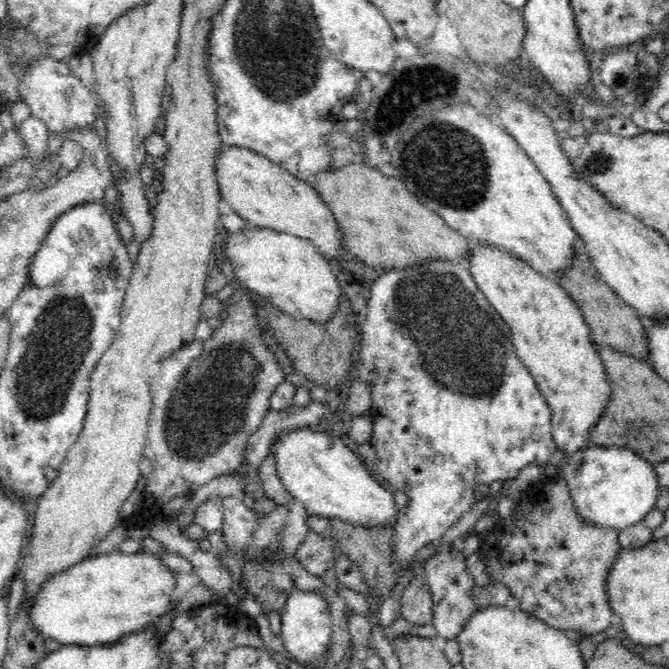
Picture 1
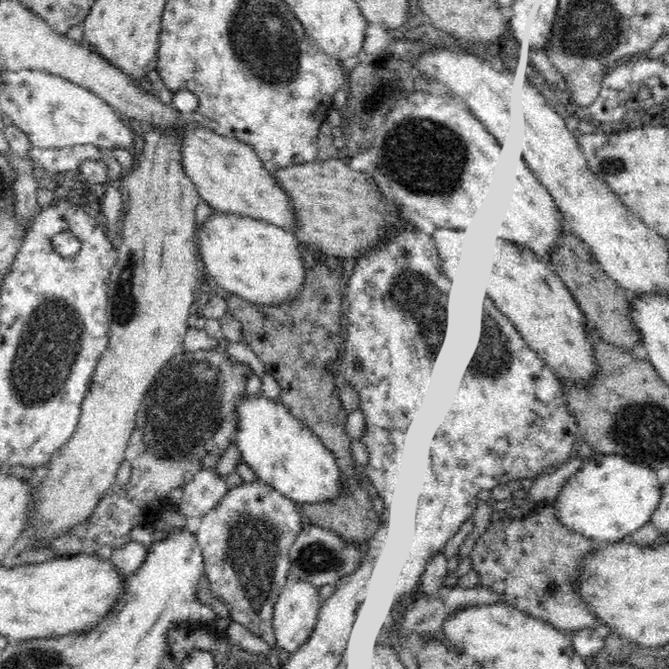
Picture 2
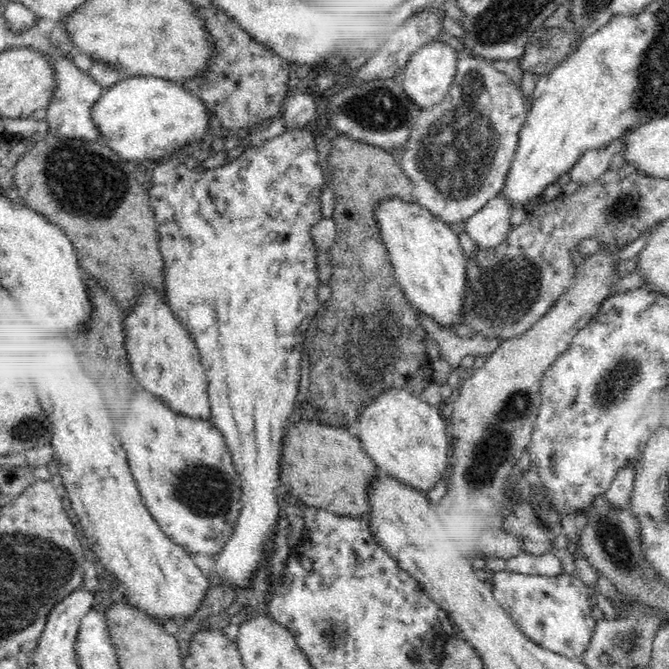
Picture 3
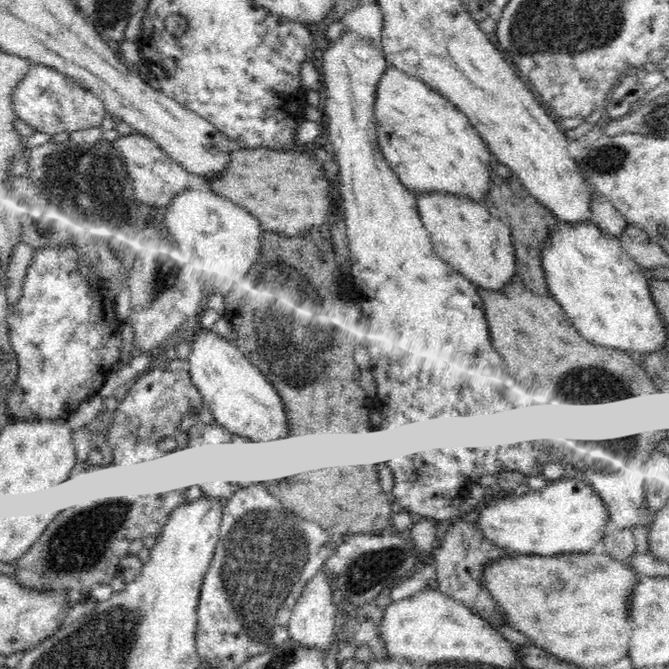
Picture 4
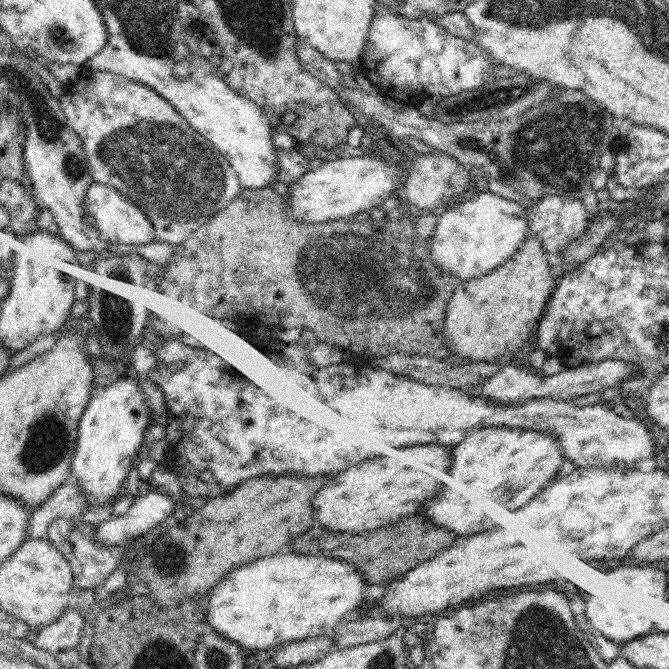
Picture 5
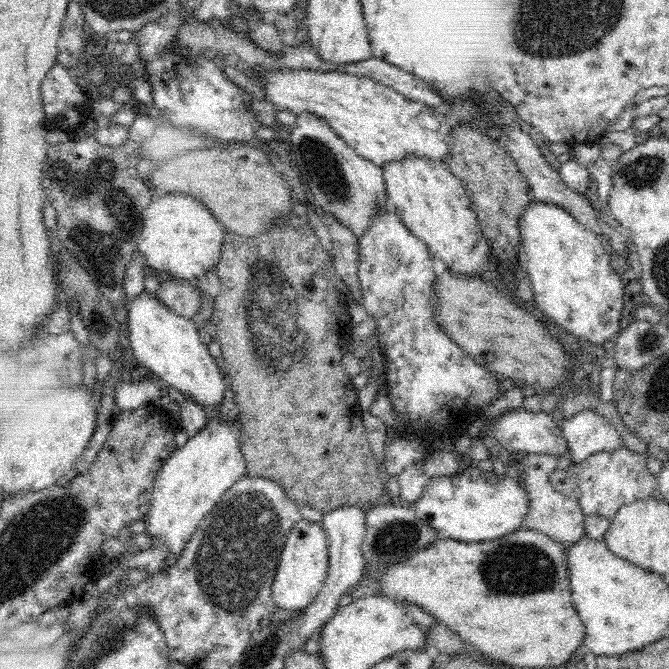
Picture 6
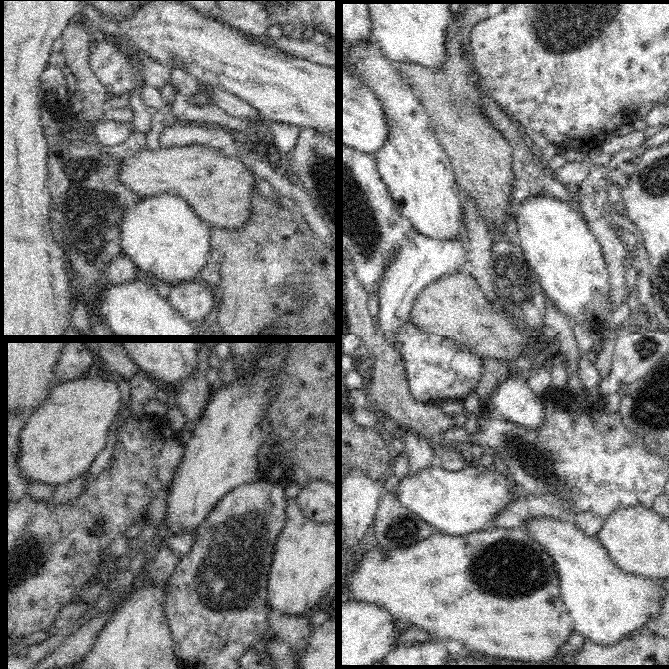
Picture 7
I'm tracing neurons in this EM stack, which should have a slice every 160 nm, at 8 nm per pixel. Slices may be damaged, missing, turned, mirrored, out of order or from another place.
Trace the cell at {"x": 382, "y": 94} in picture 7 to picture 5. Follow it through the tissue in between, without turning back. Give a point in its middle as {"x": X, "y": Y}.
{"x": 376, "y": 493}

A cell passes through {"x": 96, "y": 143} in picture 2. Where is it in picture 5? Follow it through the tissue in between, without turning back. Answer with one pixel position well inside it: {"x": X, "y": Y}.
{"x": 644, "y": 157}

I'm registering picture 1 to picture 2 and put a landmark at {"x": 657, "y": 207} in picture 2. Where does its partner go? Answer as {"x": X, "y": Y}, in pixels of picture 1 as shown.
{"x": 646, "y": 205}

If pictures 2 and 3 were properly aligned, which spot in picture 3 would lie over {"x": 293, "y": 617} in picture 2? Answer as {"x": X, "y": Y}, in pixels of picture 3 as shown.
{"x": 434, "y": 66}

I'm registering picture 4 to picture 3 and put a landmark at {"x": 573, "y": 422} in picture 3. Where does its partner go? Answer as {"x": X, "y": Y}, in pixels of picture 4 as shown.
{"x": 85, "y": 297}

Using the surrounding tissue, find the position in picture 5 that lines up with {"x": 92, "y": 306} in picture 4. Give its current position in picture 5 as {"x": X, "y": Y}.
{"x": 441, "y": 105}

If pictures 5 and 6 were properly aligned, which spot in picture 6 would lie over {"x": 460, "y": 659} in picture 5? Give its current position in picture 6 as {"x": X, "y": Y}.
{"x": 588, "y": 102}

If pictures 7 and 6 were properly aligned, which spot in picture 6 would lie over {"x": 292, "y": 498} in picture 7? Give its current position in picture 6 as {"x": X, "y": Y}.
{"x": 284, "y": 490}

